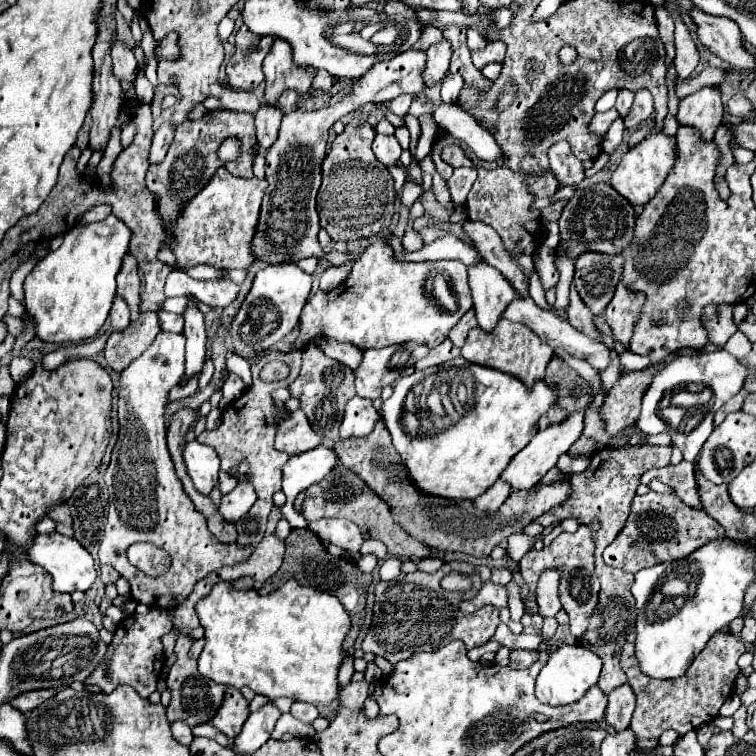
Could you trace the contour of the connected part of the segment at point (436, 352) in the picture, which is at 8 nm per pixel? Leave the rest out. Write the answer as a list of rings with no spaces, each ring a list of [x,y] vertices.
[[[447,338],[447,340],[443,340],[439,346],[431,348],[431,352],[415,364],[415,370],[425,370],[425,368],[429,368],[429,366],[443,364],[443,362],[453,360],[453,358],[457,358],[457,356],[459,356],[459,348],[453,346],[451,340]]]

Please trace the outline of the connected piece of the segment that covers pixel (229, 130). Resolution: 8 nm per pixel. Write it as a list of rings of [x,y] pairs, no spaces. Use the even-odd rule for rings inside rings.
[[[215,110],[215,112],[207,112],[201,120],[189,120],[181,124],[181,128],[175,130],[175,138],[165,160],[157,166],[151,166],[147,172],[147,188],[157,200],[157,210],[161,220],[165,220],[163,222],[165,228],[167,230],[173,228],[173,224],[181,216],[181,208],[185,208],[185,204],[189,204],[189,200],[197,196],[201,188],[205,188],[205,184],[213,178],[217,168],[225,166],[233,176],[253,178],[251,164],[257,154],[255,150],[257,150],[257,138],[255,138],[255,124],[251,114],[233,112],[233,110]],[[227,138],[237,138],[241,142],[241,156],[235,162],[221,162],[217,156],[219,146]]]

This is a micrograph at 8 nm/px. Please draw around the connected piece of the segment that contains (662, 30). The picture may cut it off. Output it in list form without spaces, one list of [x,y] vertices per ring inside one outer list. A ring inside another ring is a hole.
[[[663,6],[655,8],[655,22],[659,26],[659,36],[661,36],[665,50],[667,50],[667,68],[669,68],[673,64],[673,54],[675,54],[675,44],[673,44],[675,24],[673,24],[673,18],[667,14],[667,10]]]

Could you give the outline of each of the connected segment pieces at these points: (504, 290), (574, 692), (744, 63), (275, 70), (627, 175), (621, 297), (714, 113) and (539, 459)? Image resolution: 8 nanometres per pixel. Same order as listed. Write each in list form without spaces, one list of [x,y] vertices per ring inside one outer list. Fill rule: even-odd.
[[[485,262],[469,266],[469,284],[479,328],[491,332],[503,318],[511,300],[517,298],[517,292],[513,292],[513,286]]]
[[[561,644],[551,650],[547,664],[541,668],[537,676],[535,696],[551,706],[565,706],[571,700],[579,700],[591,686],[597,684],[601,672],[601,658],[579,644]]]
[[[695,6],[689,8],[689,16],[697,26],[699,42],[707,50],[711,50],[721,60],[729,62],[733,68],[755,68],[753,56],[741,46],[741,32],[733,20],[705,14]]]
[[[275,40],[263,62],[265,72],[265,106],[275,106],[285,90],[307,94],[316,71],[303,71],[293,64],[293,52],[285,40]]]
[[[653,134],[647,136],[645,140],[641,140],[637,146],[633,146],[621,160],[621,164],[615,168],[609,184],[613,188],[617,188],[617,192],[631,204],[631,206],[643,206],[647,204],[655,194],[657,188],[661,188],[661,184],[665,182],[665,174],[669,172],[669,168],[673,168],[675,164],[675,140],[661,134]]]
[[[619,284],[611,304],[607,304],[605,308],[605,320],[611,326],[613,338],[623,346],[627,346],[631,340],[641,302],[645,302],[645,296],[641,296],[639,292],[629,292],[623,284]]]
[[[717,86],[703,88],[679,102],[679,126],[691,126],[699,132],[701,142],[711,142],[719,124],[723,122],[721,92]]]
[[[573,412],[563,422],[551,424],[551,426],[547,426],[547,430],[539,430],[535,434],[535,438],[515,456],[515,460],[511,460],[509,468],[503,472],[501,478],[507,480],[513,490],[533,488],[557,464],[559,456],[565,454],[581,438],[581,434],[583,434],[583,412]]]

